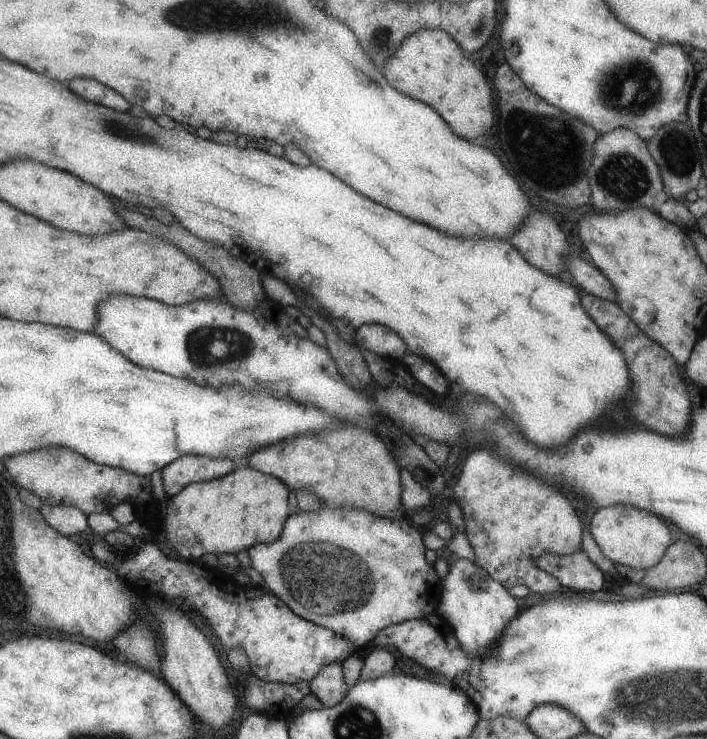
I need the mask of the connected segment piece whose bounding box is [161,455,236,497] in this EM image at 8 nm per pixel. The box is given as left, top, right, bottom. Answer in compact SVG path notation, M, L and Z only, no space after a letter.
M183 455L161 469L163 492L171 497L191 483L222 478L235 468L230 459L211 459L204 455Z

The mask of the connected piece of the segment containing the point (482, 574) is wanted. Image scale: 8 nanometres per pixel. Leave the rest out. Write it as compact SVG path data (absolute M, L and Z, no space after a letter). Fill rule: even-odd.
M459 558L454 559L453 564L449 565L443 591L436 615L451 627L463 655L475 661L483 661L501 642L506 626L518 616L514 592L492 580L490 575L473 561Z

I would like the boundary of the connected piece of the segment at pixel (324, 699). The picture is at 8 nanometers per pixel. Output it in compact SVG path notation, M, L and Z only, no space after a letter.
M339 661L324 665L309 684L310 693L317 697L323 707L338 704L348 690L343 677L342 664Z

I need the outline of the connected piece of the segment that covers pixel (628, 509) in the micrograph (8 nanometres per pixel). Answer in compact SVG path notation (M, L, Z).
M627 504L599 507L591 516L588 528L600 552L610 562L629 568L646 570L655 566L671 543L671 532L652 513Z

